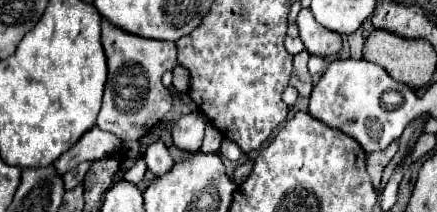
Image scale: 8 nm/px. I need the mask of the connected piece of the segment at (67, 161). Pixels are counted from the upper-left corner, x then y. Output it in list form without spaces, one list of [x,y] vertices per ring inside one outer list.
[[[93,126],[79,138],[79,142],[75,142],[73,148],[67,150],[67,154],[63,154],[55,162],[55,168],[59,174],[65,174],[67,170],[75,168],[81,162],[87,162],[87,160],[95,162],[105,156],[113,156],[119,150],[121,150],[121,140],[117,136],[111,136],[99,126]]]

